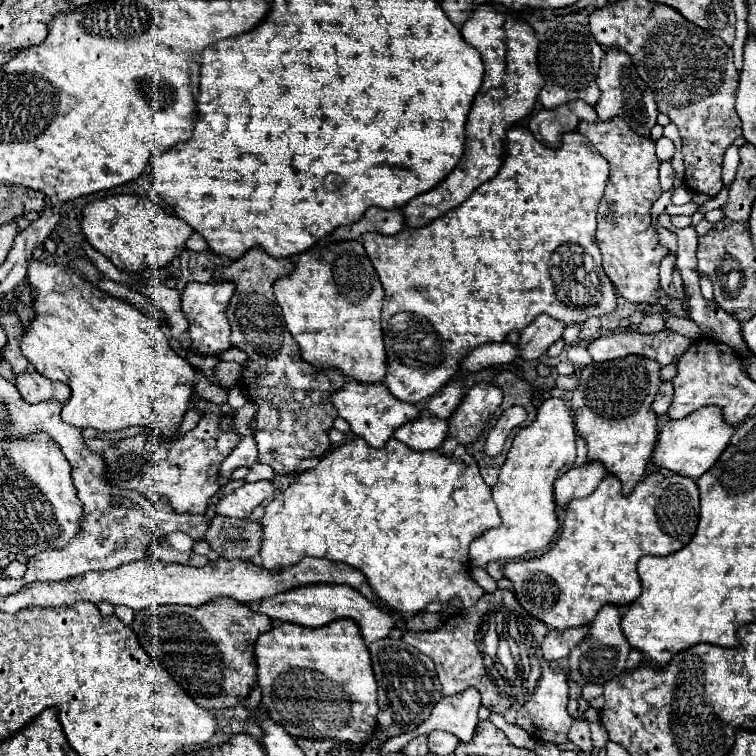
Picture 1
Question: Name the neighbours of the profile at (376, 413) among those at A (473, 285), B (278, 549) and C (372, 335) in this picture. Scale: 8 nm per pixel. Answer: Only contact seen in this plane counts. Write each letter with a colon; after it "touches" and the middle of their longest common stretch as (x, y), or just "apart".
A: touches (396, 397)
B: touches (368, 443)
C: touches (363, 380)

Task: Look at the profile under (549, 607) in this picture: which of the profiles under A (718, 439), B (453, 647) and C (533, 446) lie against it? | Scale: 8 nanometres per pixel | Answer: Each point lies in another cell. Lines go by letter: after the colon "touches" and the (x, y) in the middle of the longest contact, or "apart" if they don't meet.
A: touches (685, 475)
B: touches (529, 613)
C: touches (553, 541)

